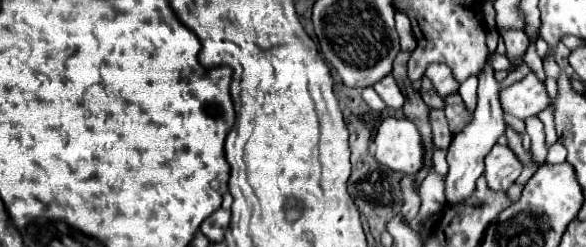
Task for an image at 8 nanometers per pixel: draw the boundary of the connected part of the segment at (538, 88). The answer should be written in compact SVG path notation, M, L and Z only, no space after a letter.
M529 73L525 79L513 83L511 87L503 89L499 99L501 99L503 111L509 115L515 115L519 119L535 117L551 105L545 83L541 79L537 79L533 73Z

